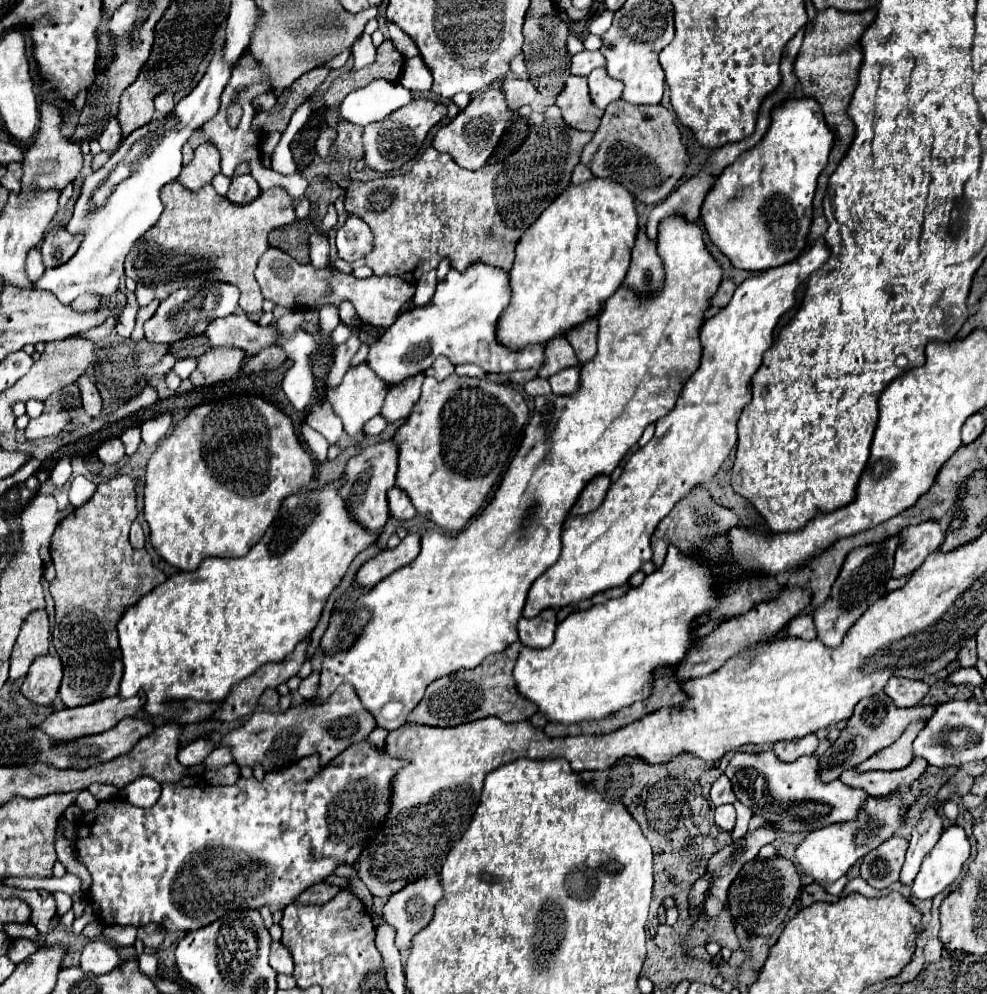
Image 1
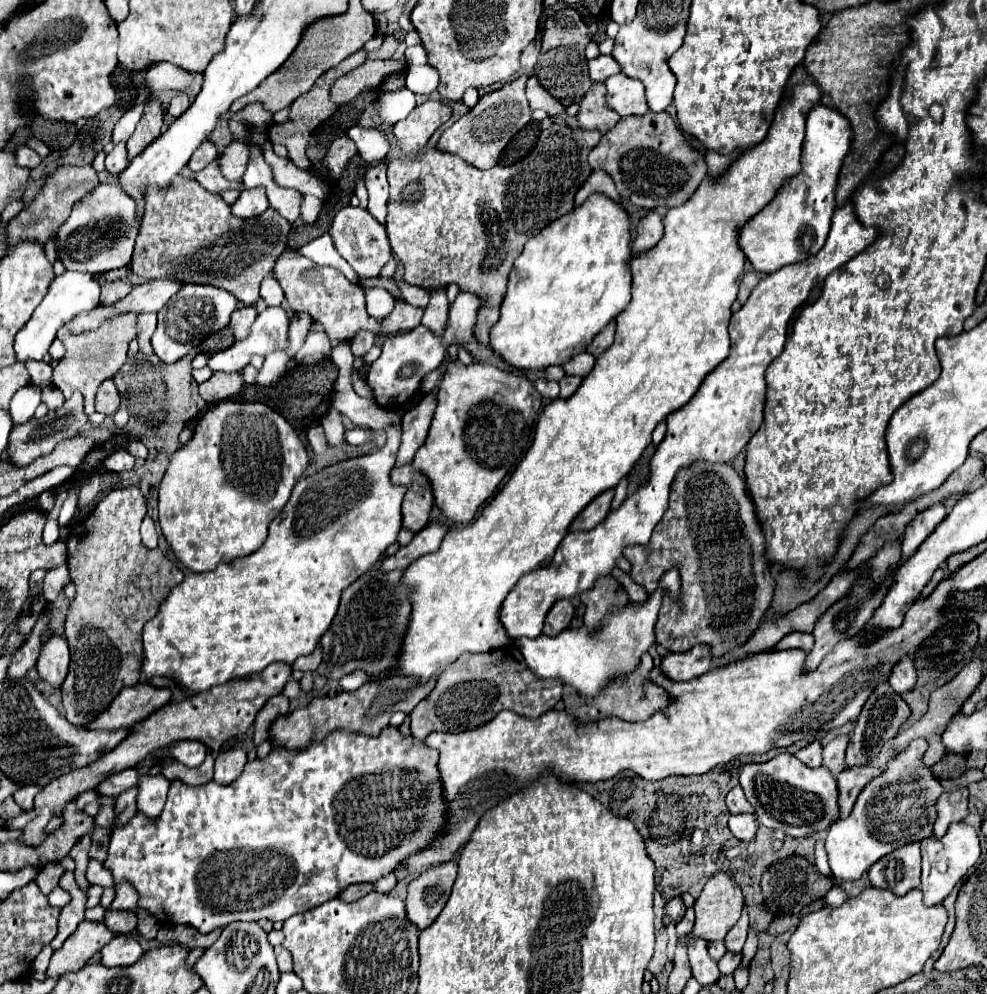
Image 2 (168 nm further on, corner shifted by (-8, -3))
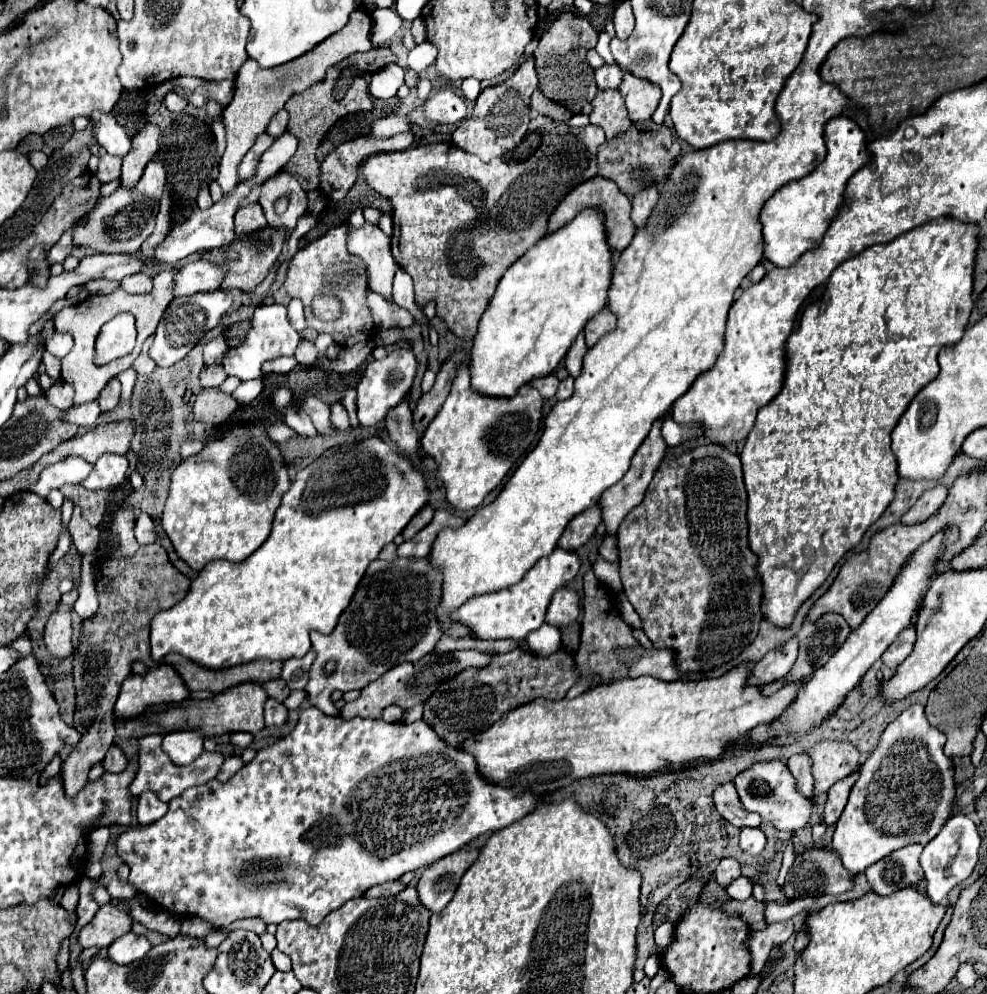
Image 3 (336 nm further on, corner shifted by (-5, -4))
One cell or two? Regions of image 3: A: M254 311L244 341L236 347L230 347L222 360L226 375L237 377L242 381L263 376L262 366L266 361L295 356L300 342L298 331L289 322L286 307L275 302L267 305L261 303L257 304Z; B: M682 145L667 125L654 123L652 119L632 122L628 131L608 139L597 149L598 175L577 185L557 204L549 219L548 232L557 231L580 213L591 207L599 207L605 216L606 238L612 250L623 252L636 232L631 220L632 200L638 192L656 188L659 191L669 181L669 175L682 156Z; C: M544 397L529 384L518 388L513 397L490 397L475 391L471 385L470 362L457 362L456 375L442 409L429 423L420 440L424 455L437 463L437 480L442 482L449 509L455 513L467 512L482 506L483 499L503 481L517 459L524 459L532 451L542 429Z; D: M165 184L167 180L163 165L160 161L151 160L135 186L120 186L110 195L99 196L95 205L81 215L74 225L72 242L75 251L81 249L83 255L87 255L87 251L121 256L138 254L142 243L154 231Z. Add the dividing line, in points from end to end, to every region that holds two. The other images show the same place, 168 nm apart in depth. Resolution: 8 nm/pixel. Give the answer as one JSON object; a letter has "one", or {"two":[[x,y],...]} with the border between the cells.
{"A":"one","B":{"two":[[598,174],[610,179],[631,200]]},"C":"one","D":"one"}

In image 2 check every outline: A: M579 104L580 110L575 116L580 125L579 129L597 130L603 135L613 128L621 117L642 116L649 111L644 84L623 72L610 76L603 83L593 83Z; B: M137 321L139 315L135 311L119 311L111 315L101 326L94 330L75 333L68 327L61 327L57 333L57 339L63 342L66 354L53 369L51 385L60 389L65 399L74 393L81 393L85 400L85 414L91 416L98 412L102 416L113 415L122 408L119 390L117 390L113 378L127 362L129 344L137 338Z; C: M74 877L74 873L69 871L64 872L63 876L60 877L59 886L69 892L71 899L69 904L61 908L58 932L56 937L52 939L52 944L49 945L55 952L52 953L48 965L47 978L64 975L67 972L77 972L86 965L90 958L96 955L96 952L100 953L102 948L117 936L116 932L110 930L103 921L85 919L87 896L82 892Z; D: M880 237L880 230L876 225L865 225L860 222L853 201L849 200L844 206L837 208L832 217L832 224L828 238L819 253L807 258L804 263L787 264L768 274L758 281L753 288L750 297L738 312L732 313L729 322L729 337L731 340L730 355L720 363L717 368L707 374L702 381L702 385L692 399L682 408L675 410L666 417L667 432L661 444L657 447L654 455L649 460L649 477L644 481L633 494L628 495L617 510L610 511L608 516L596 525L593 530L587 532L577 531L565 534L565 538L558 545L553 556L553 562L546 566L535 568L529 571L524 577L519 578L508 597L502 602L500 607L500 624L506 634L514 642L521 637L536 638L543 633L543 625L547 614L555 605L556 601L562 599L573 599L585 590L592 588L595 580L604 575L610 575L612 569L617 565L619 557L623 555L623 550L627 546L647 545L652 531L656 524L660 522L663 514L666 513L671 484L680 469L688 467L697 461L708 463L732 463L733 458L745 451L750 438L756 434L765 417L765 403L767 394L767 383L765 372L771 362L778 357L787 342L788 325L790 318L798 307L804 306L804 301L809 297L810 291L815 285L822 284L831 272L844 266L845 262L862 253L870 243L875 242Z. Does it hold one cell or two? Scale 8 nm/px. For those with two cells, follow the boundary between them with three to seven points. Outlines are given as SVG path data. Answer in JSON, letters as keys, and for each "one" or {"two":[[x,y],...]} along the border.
{"A":{"two":[[604,83],[607,103],[620,117]]},"B":{"two":[[112,379],[105,380],[96,390],[94,397],[95,411]]},"C":{"two":[[85,919],[70,935],[54,950]]},"D":"one"}

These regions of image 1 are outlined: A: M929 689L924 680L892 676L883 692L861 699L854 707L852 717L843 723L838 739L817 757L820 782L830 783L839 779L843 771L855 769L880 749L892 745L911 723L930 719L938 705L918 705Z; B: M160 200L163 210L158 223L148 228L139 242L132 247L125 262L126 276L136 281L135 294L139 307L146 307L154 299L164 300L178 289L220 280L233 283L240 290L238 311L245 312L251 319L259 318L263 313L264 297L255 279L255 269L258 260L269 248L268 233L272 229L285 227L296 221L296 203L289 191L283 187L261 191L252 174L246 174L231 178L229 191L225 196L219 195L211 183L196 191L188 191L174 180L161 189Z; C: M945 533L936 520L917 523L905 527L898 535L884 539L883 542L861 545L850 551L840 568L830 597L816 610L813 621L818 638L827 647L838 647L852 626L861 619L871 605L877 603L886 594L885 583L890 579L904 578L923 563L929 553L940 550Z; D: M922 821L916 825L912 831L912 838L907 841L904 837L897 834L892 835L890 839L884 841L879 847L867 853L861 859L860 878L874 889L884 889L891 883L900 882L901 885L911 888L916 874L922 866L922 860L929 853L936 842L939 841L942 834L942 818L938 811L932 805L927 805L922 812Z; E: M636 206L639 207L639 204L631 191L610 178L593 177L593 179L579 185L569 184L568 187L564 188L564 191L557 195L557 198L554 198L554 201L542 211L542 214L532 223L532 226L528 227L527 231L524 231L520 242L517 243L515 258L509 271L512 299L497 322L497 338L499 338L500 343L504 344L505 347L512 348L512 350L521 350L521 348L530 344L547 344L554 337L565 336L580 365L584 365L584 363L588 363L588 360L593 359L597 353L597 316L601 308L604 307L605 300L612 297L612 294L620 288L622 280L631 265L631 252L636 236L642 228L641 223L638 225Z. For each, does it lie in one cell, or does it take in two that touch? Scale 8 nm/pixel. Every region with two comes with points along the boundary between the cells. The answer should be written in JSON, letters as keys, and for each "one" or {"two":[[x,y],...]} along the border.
{"A":{"two":[[882,692],[898,707],[917,705]]},"B":{"two":[[261,191],[255,198],[243,203],[233,202],[225,195]]},"C":{"two":[[899,534],[899,543],[894,552],[892,577]]},"D":{"two":[[909,841],[898,873],[899,881]]},"E":{"two":[[596,318],[587,318],[573,325],[565,335]]}}

